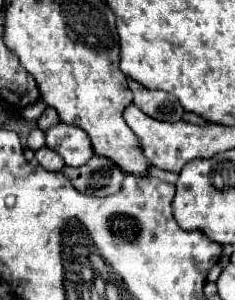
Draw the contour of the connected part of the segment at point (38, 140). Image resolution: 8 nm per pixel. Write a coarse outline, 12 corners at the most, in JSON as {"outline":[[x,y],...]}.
{"outline":[[33,129],[27,145],[33,151],[45,145],[45,133]]}

